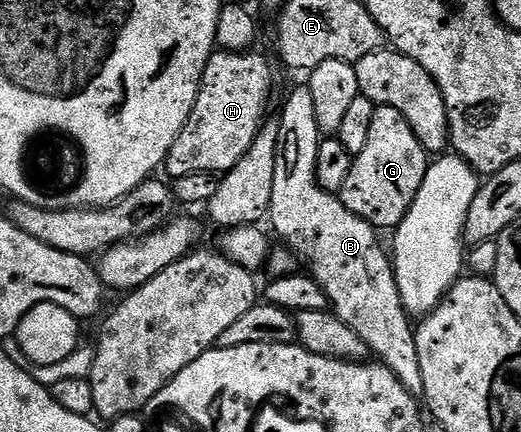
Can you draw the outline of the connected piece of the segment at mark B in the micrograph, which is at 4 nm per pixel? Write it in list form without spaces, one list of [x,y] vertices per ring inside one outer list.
[[[309,85],[298,86],[286,98],[282,106],[282,118],[278,128],[278,159],[276,176],[272,180],[272,200],[268,217],[274,225],[273,233],[283,238],[285,245],[299,259],[306,261],[305,269],[314,283],[326,293],[329,309],[368,344],[371,355],[379,354],[381,365],[388,367],[408,388],[411,394],[418,396],[422,392],[420,376],[420,356],[416,352],[416,340],[412,329],[411,315],[406,313],[400,300],[400,288],[394,279],[391,255],[382,247],[379,231],[365,222],[360,216],[344,208],[341,197],[329,194],[318,182],[318,143],[320,135],[316,124],[316,107],[312,104],[312,92]]]

